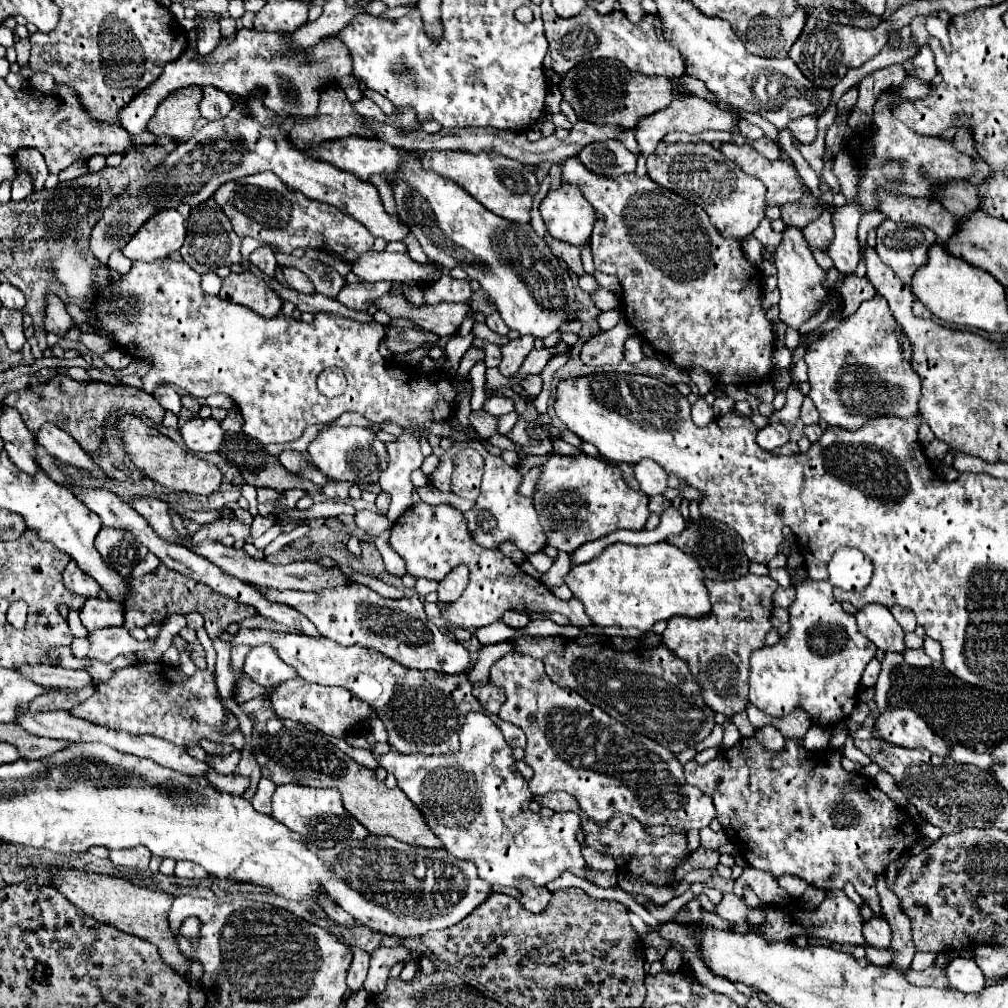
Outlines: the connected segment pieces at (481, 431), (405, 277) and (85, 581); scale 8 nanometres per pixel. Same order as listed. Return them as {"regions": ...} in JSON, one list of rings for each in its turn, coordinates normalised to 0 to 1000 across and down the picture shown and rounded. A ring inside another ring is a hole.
{"regions":[[[[468,408],[466,410],[466,424],[478,434],[478,436],[484,436],[492,430],[492,414],[480,410],[480,408]]],[[[365,249],[353,263],[349,263],[349,271],[353,271],[357,277],[369,281],[377,277],[387,277],[387,279],[429,279],[429,275],[435,271],[435,267],[427,261],[415,263],[411,261],[405,253],[399,251],[373,251]]],[[[69,557],[67,563],[65,563],[63,580],[67,584],[71,584],[71,588],[75,588],[75,590],[99,592],[99,594],[107,592],[107,588],[103,588],[103,584],[99,584],[99,578],[95,574],[91,574],[85,566],[81,566],[75,557]]]]}

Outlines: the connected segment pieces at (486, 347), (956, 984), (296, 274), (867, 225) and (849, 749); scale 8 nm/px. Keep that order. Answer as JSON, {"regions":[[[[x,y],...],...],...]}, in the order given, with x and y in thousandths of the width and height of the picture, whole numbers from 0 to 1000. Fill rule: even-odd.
{"regions":[[[[476,335],[469,337],[469,342],[480,348],[480,359],[483,365],[493,365],[497,360],[496,344]]],[[[946,951],[938,959],[944,981],[954,985],[972,985],[978,979],[978,969],[964,951]]],[[[280,265],[280,271],[282,271],[282,277],[286,279],[286,283],[298,291],[312,291],[312,283],[310,279],[296,267],[292,265]]],[[[864,209],[857,212],[850,228],[852,241],[854,243],[860,243],[859,236],[861,230],[869,227],[878,217],[877,212],[872,209]]],[[[841,732],[837,739],[837,750],[844,755],[855,758],[856,760],[862,759],[864,757],[864,753],[848,741],[845,732]]]]}

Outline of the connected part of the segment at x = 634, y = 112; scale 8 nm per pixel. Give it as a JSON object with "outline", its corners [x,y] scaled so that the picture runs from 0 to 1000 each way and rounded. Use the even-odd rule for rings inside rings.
{"outline":[[[587,59],[571,64],[556,80],[556,90],[573,118],[593,124],[615,124],[621,128],[629,128],[635,116],[659,108],[669,98],[665,78],[623,70],[611,59]]]}

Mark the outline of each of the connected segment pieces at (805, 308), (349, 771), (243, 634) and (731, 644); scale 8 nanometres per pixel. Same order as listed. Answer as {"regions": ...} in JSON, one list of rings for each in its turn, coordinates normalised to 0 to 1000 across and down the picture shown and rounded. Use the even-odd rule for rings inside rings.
{"regions":[[[[780,225],[776,239],[768,247],[768,263],[772,267],[772,287],[774,287],[774,318],[792,326],[798,318],[802,318],[808,311],[812,311],[821,295],[823,287],[815,285],[815,277],[819,277],[819,269],[810,261],[796,227]]],[[[280,721],[272,729],[260,727],[252,749],[260,763],[260,771],[266,771],[274,779],[296,777],[306,781],[333,781],[343,797],[349,795],[349,801],[341,803],[369,828],[389,828],[395,834],[427,842],[438,840],[437,834],[433,834],[433,828],[425,822],[425,818],[421,818],[421,809],[413,803],[413,799],[409,799],[409,795],[405,795],[405,791],[395,781],[385,783],[369,763],[355,759],[343,747],[327,739],[319,729]]],[[[236,624],[228,640],[268,640],[302,676],[345,684],[349,689],[373,703],[375,713],[385,725],[387,739],[397,747],[450,747],[454,743],[454,725],[460,709],[464,705],[478,705],[476,697],[468,689],[468,680],[462,668],[417,668],[381,652],[373,644],[363,644],[359,640],[341,642],[333,636],[325,636],[323,632],[312,634],[298,628],[274,628],[266,624]]],[[[734,572],[730,576],[700,576],[700,582],[704,586],[706,594],[706,608],[696,614],[683,614],[683,612],[667,612],[663,616],[661,626],[657,628],[657,638],[675,654],[683,658],[683,664],[690,678],[694,680],[698,697],[720,711],[726,711],[730,707],[738,707],[742,699],[742,666],[744,666],[744,652],[750,644],[758,642],[758,632],[766,624],[764,620],[764,606],[766,606],[766,588],[770,586],[772,578],[766,572]]]]}

